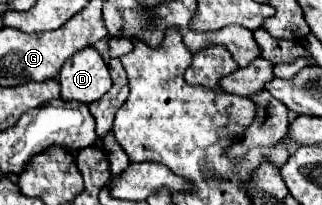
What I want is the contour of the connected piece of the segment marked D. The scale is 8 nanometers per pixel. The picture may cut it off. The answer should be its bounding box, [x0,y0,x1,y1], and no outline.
[59,46,111,104]

